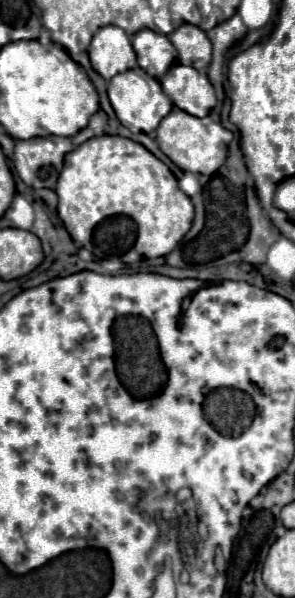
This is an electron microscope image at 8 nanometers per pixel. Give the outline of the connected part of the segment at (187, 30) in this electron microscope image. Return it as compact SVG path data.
M182 23L168 37L178 51L180 63L186 63L198 71L206 71L212 61L212 43L202 29L190 23Z

